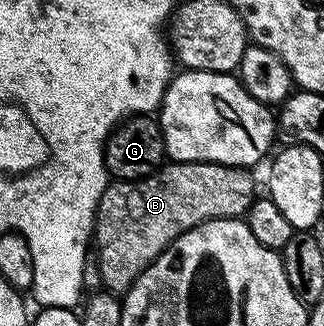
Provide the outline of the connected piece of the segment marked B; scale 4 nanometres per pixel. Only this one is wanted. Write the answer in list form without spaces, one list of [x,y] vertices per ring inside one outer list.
[[[166,162],[146,179],[113,181],[97,203],[92,246],[104,290],[128,291],[155,260],[187,229],[212,219],[244,216],[258,194],[252,170],[218,163]]]

